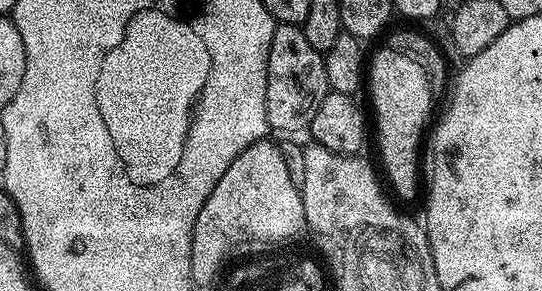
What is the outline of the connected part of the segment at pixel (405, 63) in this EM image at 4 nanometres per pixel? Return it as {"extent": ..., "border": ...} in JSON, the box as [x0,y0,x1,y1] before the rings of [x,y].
{"extent":[365,47,433,201],"border":[[[380,47],[375,54],[370,54],[369,57],[369,68],[365,73],[366,80],[369,82],[369,89],[371,85],[371,109],[375,112],[375,121],[373,117],[373,133],[379,136],[379,157],[383,160],[383,169],[387,172],[387,177],[391,180],[391,185],[395,188],[395,193],[403,201],[411,201],[415,196],[420,196],[421,185],[419,189],[419,148],[424,148],[425,145],[425,134],[428,132],[429,124],[427,125],[427,120],[431,117],[431,92],[433,92],[433,86],[431,80],[427,77],[427,72],[421,67],[421,63],[417,63],[415,58],[409,55],[401,55],[401,51],[393,51],[392,49],[386,47]]]}

